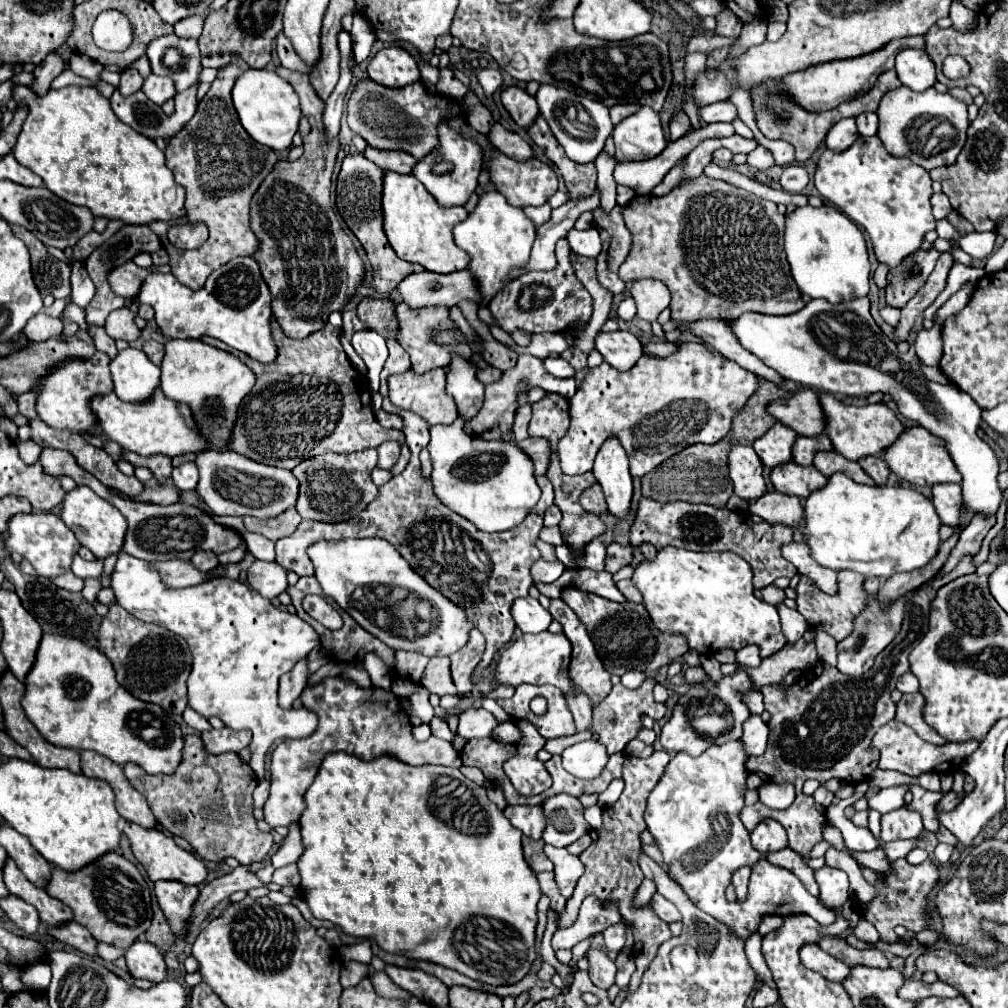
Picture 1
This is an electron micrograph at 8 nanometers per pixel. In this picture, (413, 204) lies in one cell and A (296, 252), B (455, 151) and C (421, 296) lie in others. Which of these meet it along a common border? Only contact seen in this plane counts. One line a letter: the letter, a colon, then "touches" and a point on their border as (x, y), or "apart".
A: apart
B: touches (432, 195)
C: touches (444, 273)

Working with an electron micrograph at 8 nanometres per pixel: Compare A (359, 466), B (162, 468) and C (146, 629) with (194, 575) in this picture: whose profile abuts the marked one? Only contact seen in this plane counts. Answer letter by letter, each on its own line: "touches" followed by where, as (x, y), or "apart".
A: apart
B: apart
C: apart

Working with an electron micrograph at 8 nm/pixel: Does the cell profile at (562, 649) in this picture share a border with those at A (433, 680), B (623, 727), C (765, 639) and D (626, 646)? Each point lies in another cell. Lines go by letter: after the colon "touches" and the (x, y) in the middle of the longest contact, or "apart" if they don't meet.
A: apart
B: touches (591, 717)
C: apart
D: apart

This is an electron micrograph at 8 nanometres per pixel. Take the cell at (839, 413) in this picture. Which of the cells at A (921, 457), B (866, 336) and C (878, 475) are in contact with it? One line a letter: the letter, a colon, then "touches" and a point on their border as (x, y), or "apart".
A: touches (893, 441)
B: touches (829, 393)
C: touches (869, 455)

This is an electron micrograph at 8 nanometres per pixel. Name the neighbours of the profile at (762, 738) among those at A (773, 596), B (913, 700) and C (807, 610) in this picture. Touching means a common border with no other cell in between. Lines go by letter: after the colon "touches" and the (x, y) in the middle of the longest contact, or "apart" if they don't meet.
A: apart
B: apart
C: apart

